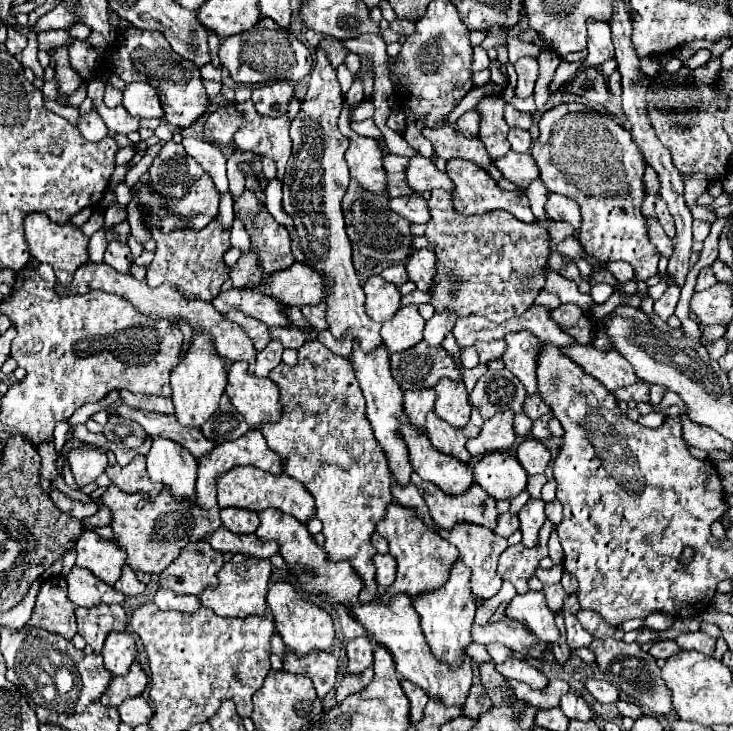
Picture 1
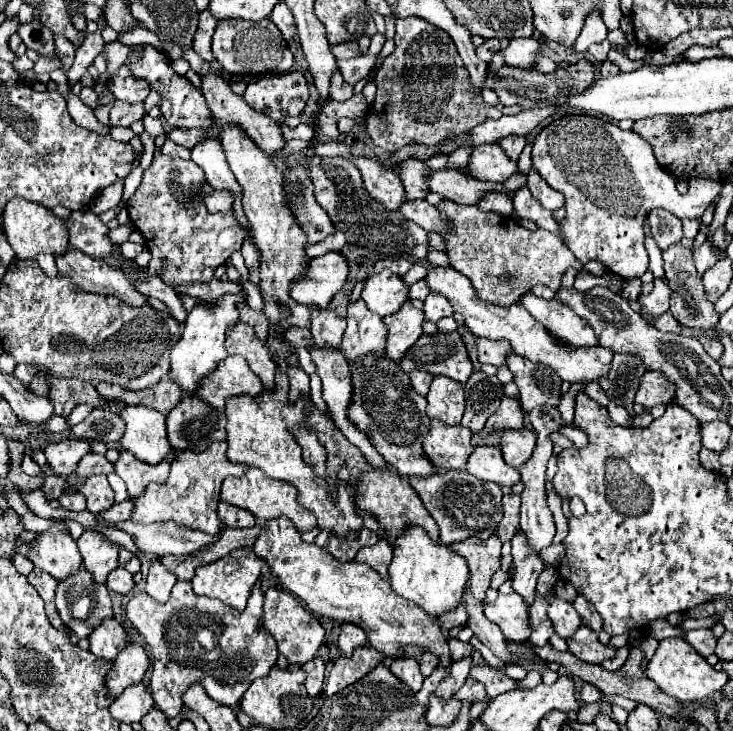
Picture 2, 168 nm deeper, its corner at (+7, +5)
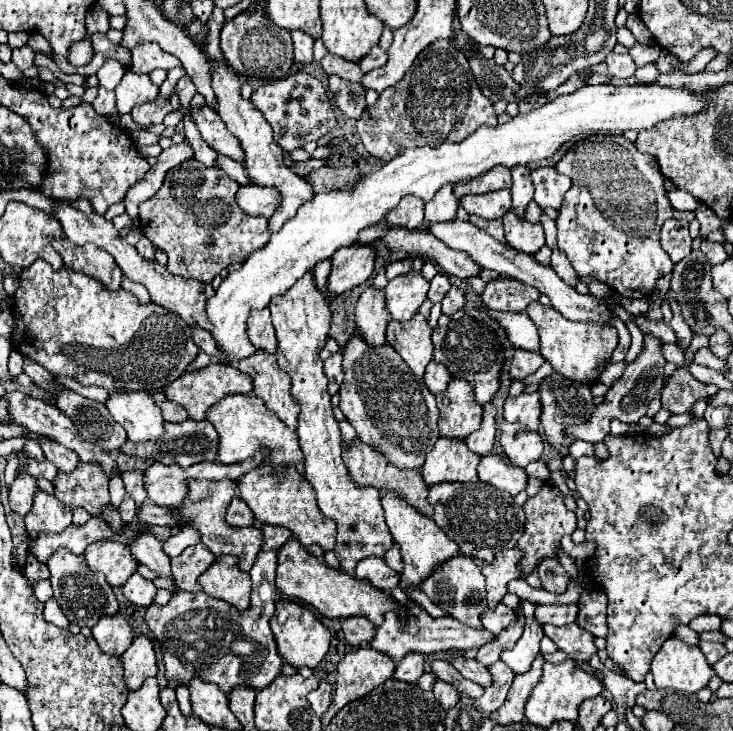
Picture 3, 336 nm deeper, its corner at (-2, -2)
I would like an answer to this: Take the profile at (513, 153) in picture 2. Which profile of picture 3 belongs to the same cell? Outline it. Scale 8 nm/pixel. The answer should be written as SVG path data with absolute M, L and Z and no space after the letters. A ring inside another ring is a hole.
M528 165L512 167L512 179L514 179L514 185L510 189L512 191L512 207L520 217L524 217L526 205L532 201L532 195L534 195L530 167Z

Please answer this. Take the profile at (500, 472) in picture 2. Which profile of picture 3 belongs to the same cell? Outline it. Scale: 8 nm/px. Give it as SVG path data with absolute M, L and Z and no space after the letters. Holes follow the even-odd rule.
M504 453L482 457L478 465L478 477L480 481L496 489L508 491L510 495L518 495L520 491L526 489L526 483L528 483L526 471L520 467L514 467Z

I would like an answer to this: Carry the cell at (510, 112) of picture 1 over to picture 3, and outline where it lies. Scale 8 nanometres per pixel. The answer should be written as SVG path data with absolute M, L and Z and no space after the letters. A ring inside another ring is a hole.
M448 41L432 43L428 51L416 57L404 79L384 91L358 119L358 133L372 157L388 161L408 147L438 147L444 141L460 143L482 125L496 125L492 101L476 85L468 59L448 49L452 49Z

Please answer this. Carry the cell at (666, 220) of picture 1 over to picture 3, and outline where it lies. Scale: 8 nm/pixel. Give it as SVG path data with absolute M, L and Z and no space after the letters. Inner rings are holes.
M668 219L660 231L660 243L674 263L684 259L690 253L692 245L692 237L688 233L688 221Z

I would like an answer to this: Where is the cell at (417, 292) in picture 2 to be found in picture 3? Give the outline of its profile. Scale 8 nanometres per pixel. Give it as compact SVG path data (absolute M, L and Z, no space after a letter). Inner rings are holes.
M438 273L432 281L430 281L430 291L428 291L428 299L432 301L432 303L440 303L442 301L442 297L444 297L444 293L450 289L452 285L450 285L450 279L448 279L448 275L444 275L444 273Z

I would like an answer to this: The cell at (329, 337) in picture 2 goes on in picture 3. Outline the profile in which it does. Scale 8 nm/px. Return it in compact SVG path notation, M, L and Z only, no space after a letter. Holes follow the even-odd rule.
M342 351L332 355L330 359L324 361L324 375L328 377L328 393L334 395L340 391L340 383L344 379L344 369L342 369Z

